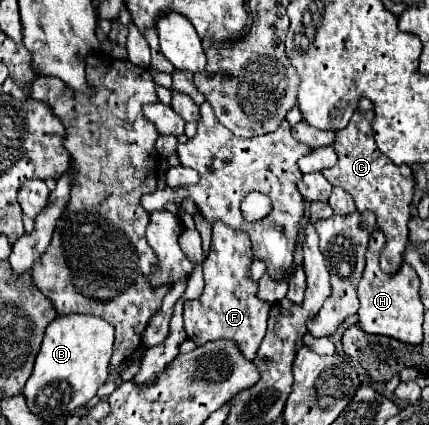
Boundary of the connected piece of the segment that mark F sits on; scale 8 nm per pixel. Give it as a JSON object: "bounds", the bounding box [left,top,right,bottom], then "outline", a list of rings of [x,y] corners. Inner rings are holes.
{"bounds":[185,221,269,361],"outline":[[[217,221],[213,225],[213,241],[211,251],[203,261],[205,273],[205,289],[199,299],[185,301],[185,331],[187,337],[197,345],[205,345],[215,339],[231,339],[239,345],[241,355],[247,361],[253,361],[257,349],[265,337],[269,305],[257,299],[257,283],[249,277],[251,265],[251,241],[245,233],[229,229],[225,223]]]}

